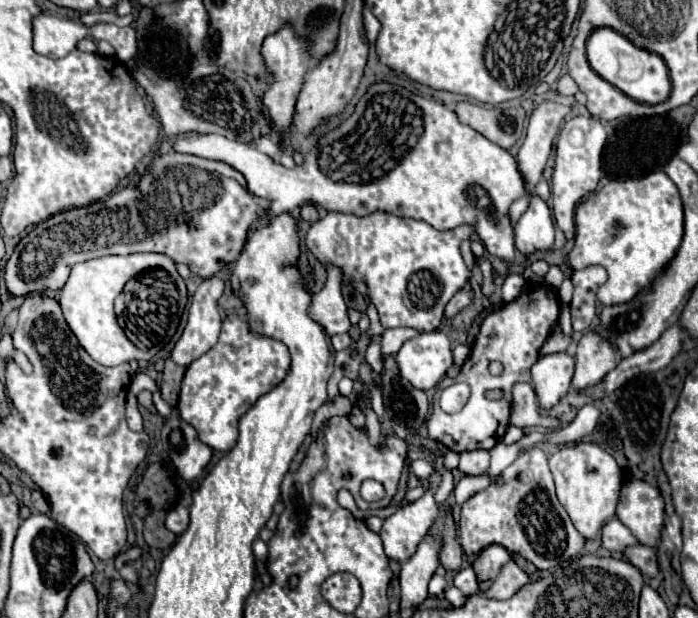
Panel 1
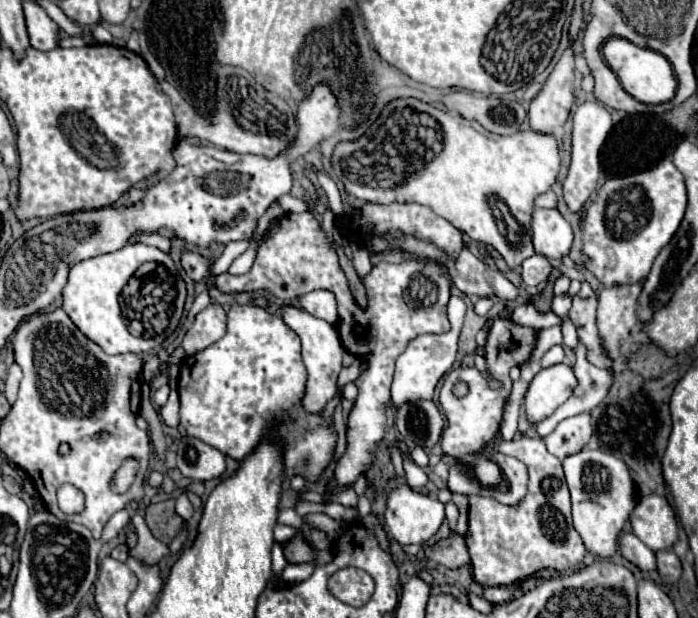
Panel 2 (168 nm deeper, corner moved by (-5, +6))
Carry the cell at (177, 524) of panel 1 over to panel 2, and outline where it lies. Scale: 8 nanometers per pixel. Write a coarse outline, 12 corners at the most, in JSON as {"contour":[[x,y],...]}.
{"contour":[[182,493],[176,499],[176,513],[188,521],[194,513],[192,503]]}

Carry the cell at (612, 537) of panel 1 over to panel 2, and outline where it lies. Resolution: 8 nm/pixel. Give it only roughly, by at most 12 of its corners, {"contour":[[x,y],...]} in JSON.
{"contour":[[622,533],[618,547],[624,559],[642,571],[654,571],[654,551],[634,533]]}

